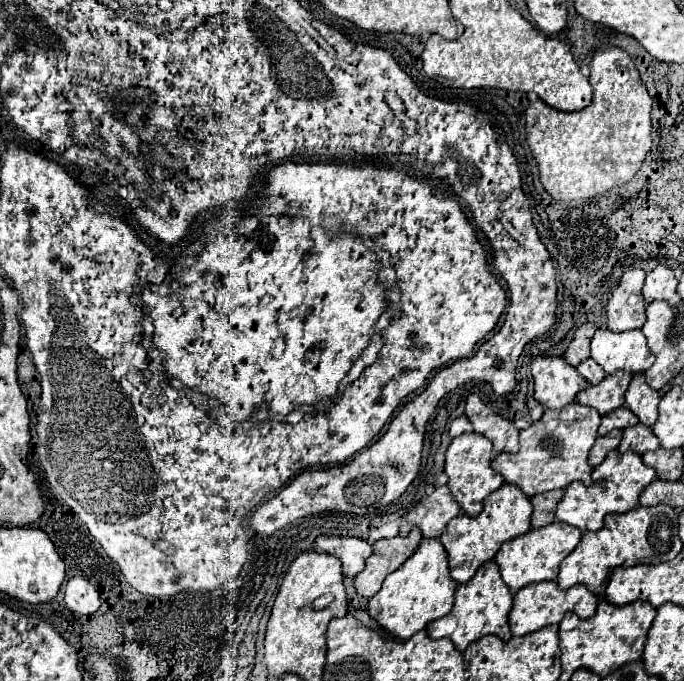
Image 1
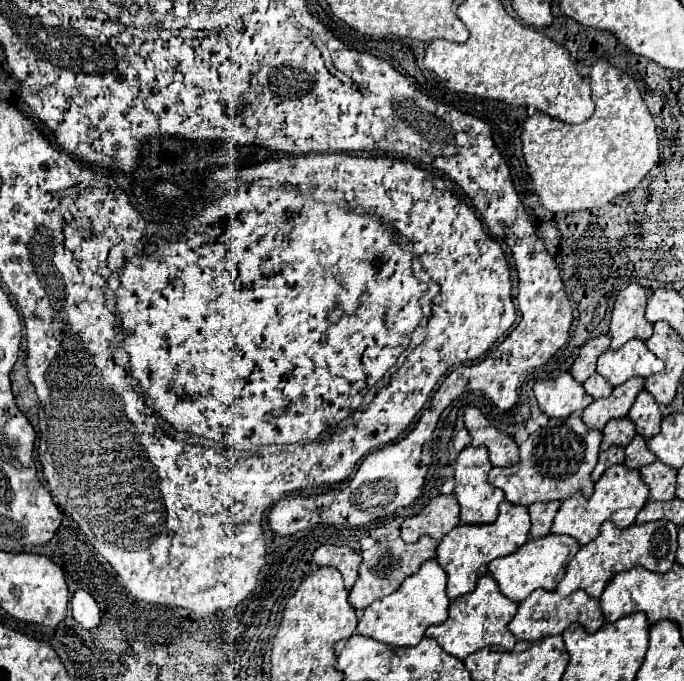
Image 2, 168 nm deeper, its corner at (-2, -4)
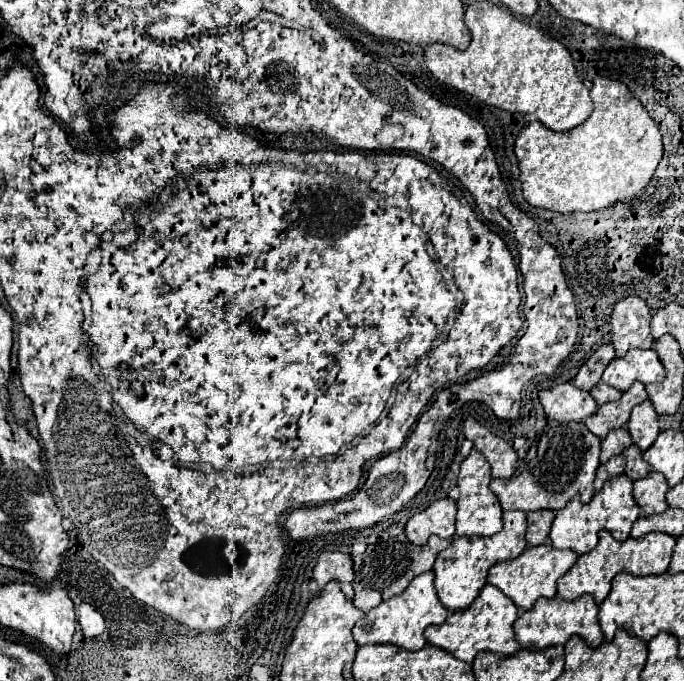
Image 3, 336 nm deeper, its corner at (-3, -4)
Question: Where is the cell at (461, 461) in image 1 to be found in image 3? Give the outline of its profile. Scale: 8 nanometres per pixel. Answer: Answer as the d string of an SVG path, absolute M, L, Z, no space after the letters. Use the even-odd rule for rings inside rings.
M471 450L471 454L461 462L457 482L461 490L461 498L457 500L457 536L493 536L503 528L501 520L503 510L499 506L497 496L489 490L489 482L491 482L491 468L487 458L477 450Z

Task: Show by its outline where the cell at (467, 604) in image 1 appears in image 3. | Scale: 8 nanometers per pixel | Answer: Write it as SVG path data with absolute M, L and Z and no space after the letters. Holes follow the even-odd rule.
M485 584L475 602L463 610L463 612L453 612L447 616L447 620L439 626L429 626L425 630L425 638L429 644L439 646L453 654L455 658L463 662L473 662L479 652L497 652L503 656L511 656L519 650L519 642L515 640L513 632L513 622L519 616L519 608L495 586Z

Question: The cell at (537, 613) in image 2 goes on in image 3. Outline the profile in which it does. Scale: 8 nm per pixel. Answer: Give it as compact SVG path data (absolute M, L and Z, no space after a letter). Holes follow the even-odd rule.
M583 594L571 602L567 602L559 596L555 596L551 600L539 598L531 610L523 612L517 618L513 628L515 628L517 642L521 644L521 648L527 648L527 650L543 650L543 648L549 648L555 644L565 644L575 634L581 636L587 642L587 646L597 648L603 642L603 634L601 634L599 622L597 622L597 612L599 612L599 606L591 594Z

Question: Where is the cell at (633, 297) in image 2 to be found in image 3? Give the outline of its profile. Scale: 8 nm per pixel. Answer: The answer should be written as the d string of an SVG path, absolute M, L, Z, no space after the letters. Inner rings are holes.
M627 296L625 300L617 302L611 314L611 334L613 346L617 356L625 356L629 348L651 348L653 336L649 332L651 312L645 300L637 296Z

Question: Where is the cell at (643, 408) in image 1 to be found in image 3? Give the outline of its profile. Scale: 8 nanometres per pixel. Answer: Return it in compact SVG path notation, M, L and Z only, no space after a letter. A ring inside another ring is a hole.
M649 400L635 406L627 422L627 430L633 438L633 444L639 446L641 450L647 450L655 442L655 438L659 436L659 416Z

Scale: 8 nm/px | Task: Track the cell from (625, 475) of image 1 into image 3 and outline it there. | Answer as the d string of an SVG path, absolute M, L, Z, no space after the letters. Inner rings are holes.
M621 474L621 476L609 478L605 482L603 490L597 492L589 504L581 504L579 498L573 498L571 502L567 502L567 506L557 512L549 538L557 550L569 548L581 556L581 554L589 552L591 548L595 548L597 534L601 530L609 530L621 542L627 540L631 526L639 518L639 514L641 514L641 510L633 500L633 482L631 482L631 478Z

